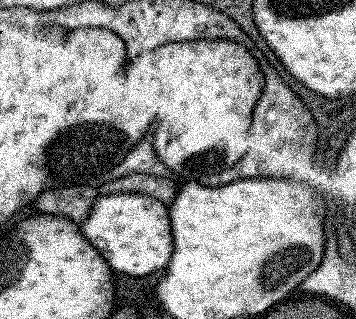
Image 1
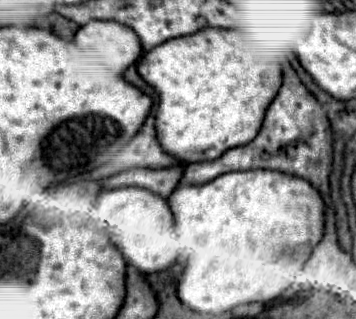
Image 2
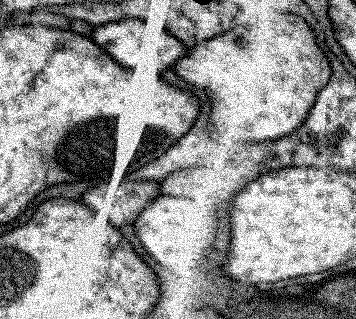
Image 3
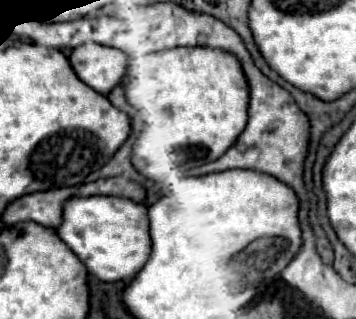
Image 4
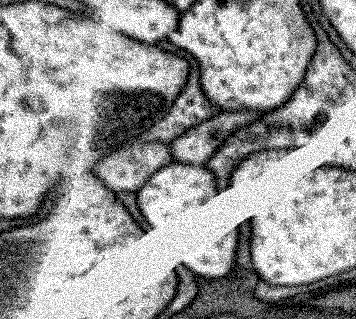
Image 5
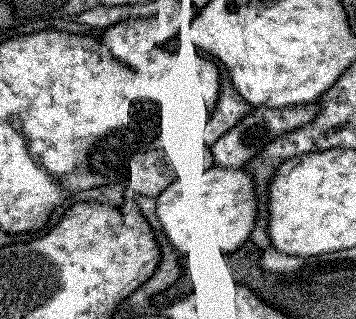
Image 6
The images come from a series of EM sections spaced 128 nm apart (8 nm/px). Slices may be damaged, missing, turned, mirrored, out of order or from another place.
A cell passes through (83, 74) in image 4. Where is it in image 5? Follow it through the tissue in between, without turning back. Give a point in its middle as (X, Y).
(143, 18)

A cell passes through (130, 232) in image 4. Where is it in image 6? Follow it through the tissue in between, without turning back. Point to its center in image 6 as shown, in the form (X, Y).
(216, 210)

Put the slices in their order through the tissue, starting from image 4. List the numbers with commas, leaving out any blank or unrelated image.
4, 1, 2, 3, 5, 6

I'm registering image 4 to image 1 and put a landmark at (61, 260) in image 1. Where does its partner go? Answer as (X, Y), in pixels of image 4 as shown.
(54, 262)

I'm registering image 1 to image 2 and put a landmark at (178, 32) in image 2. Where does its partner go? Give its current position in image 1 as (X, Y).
(176, 30)

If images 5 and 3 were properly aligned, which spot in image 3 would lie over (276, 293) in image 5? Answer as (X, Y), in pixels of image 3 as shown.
(274, 281)

